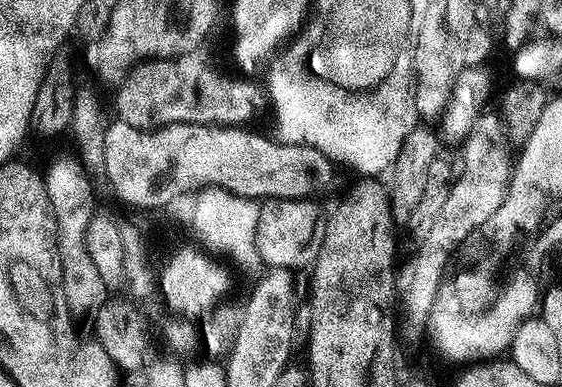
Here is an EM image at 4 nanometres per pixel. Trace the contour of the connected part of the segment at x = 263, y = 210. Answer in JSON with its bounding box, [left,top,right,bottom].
[257,197,326,270]

